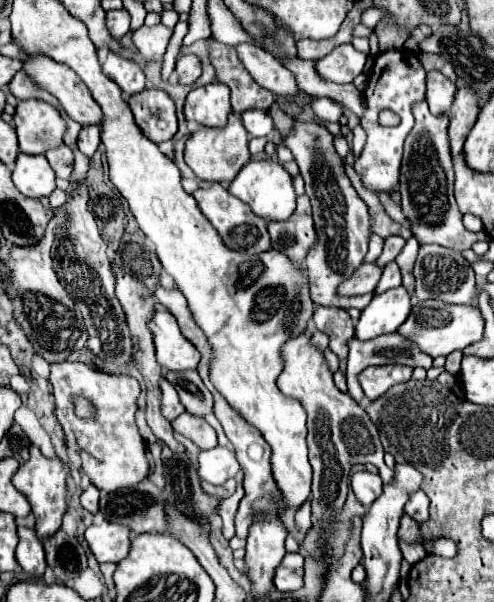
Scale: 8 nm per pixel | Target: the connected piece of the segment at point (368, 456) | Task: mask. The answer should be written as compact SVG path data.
M309 332L299 338L289 340L283 346L285 368L277 378L279 390L287 398L295 398L307 412L307 444L309 444L309 462L313 466L313 490L311 490L311 512L315 522L327 522L341 514L347 498L347 476L353 464L375 462L377 468L385 466L383 446L375 424L369 420L365 410L359 410L359 404L335 388L333 374L329 372L323 352L309 344Z

